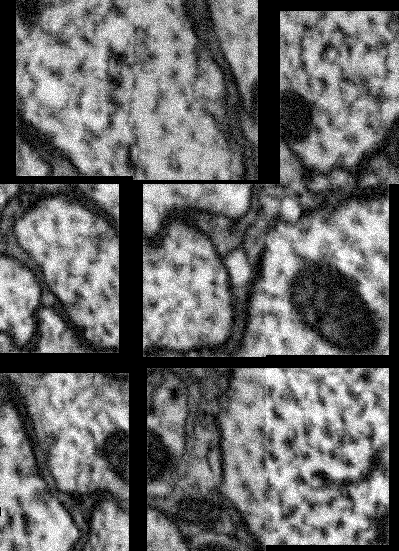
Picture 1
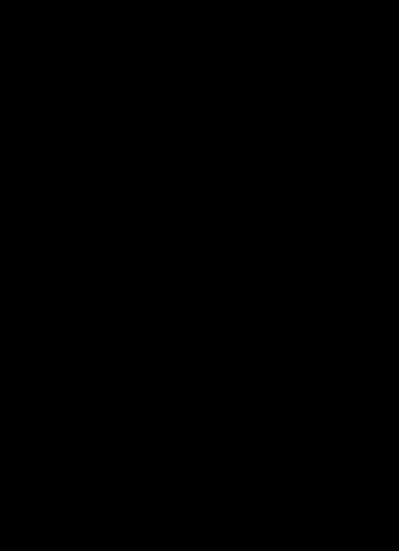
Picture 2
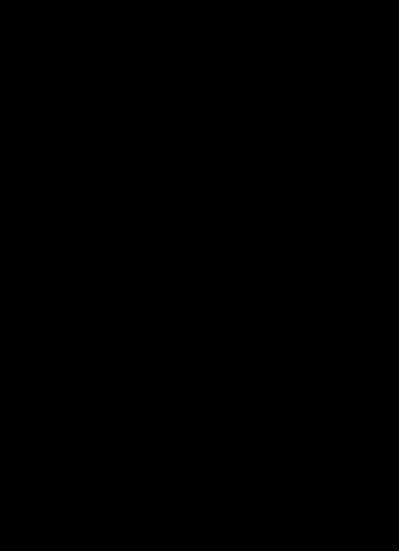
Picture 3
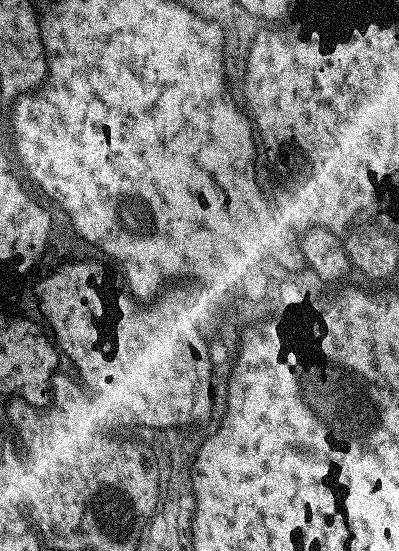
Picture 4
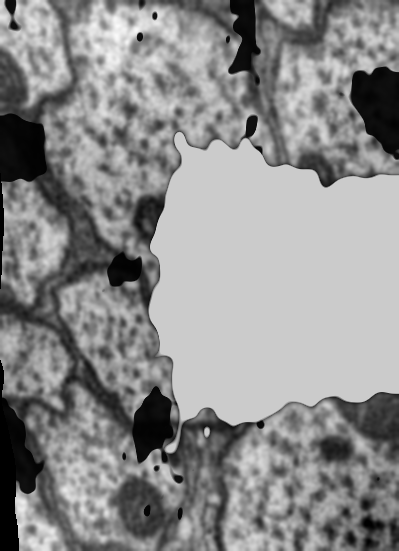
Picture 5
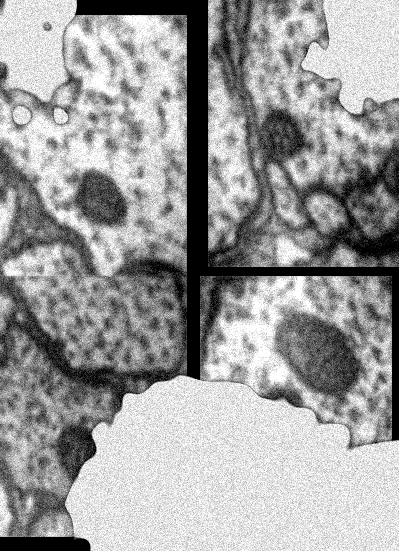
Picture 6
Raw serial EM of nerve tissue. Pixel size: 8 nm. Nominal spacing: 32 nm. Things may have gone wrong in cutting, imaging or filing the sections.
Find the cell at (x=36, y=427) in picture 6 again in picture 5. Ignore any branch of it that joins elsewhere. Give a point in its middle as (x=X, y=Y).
(x=118, y=488)

